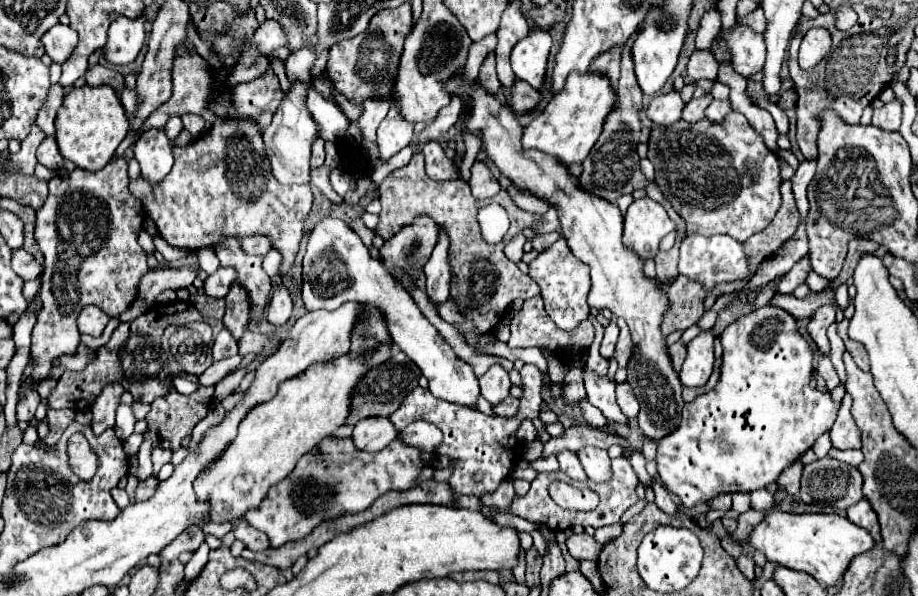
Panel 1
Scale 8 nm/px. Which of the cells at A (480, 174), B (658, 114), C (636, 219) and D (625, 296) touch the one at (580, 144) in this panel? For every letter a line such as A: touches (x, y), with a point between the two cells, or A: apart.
A: apart
B: apart
C: apart
D: touches (541, 151)

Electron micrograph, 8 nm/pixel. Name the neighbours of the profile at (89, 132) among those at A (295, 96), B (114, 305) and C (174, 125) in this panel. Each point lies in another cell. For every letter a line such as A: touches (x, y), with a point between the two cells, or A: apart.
A: apart
B: touches (95, 170)
C: apart

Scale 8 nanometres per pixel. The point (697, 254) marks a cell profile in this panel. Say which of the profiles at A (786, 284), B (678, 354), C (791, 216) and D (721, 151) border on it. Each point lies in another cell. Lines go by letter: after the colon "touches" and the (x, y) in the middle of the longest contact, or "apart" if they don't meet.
A: apart
B: apart
C: touches (746, 257)
D: touches (716, 234)

